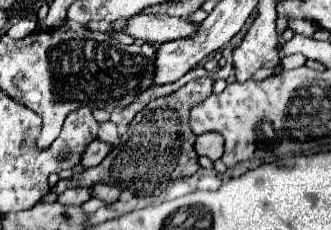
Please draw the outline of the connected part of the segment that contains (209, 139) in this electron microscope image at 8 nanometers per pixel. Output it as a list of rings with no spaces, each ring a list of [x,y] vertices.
[[[217,132],[199,134],[195,140],[195,150],[199,156],[207,156],[209,160],[217,160],[223,154],[223,138]]]

